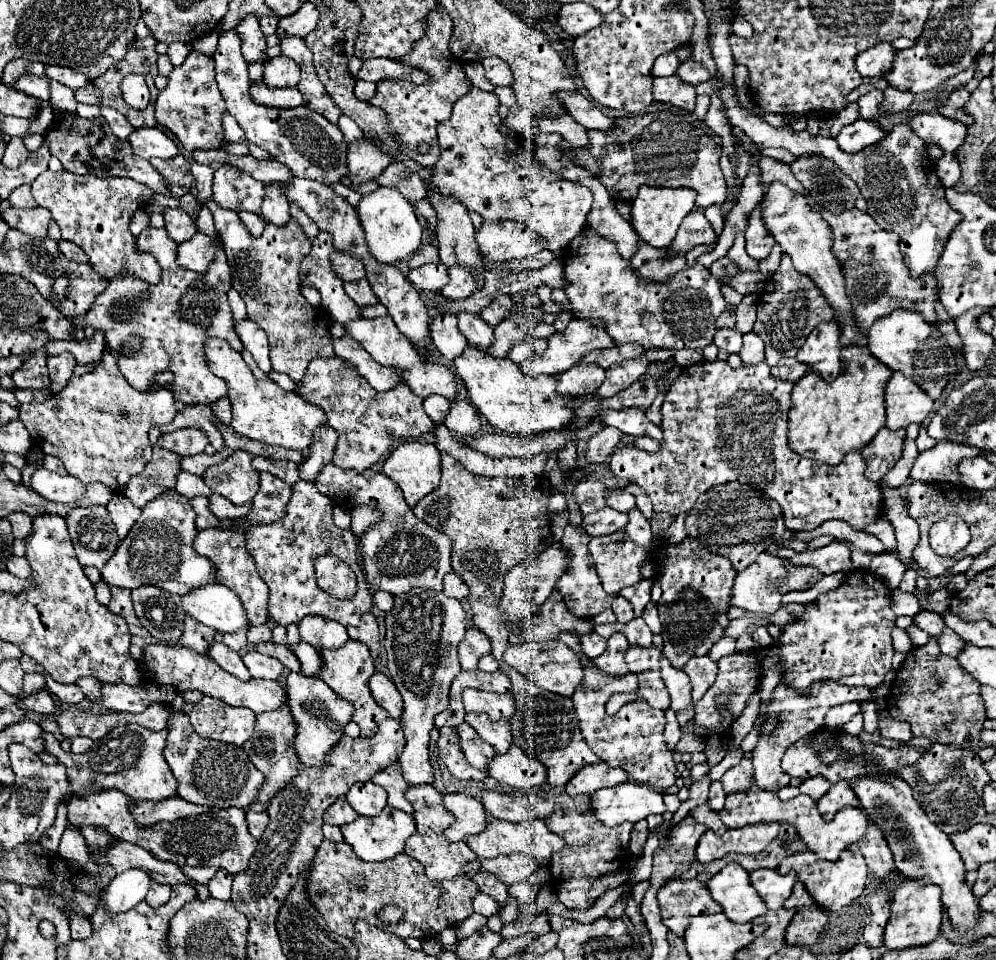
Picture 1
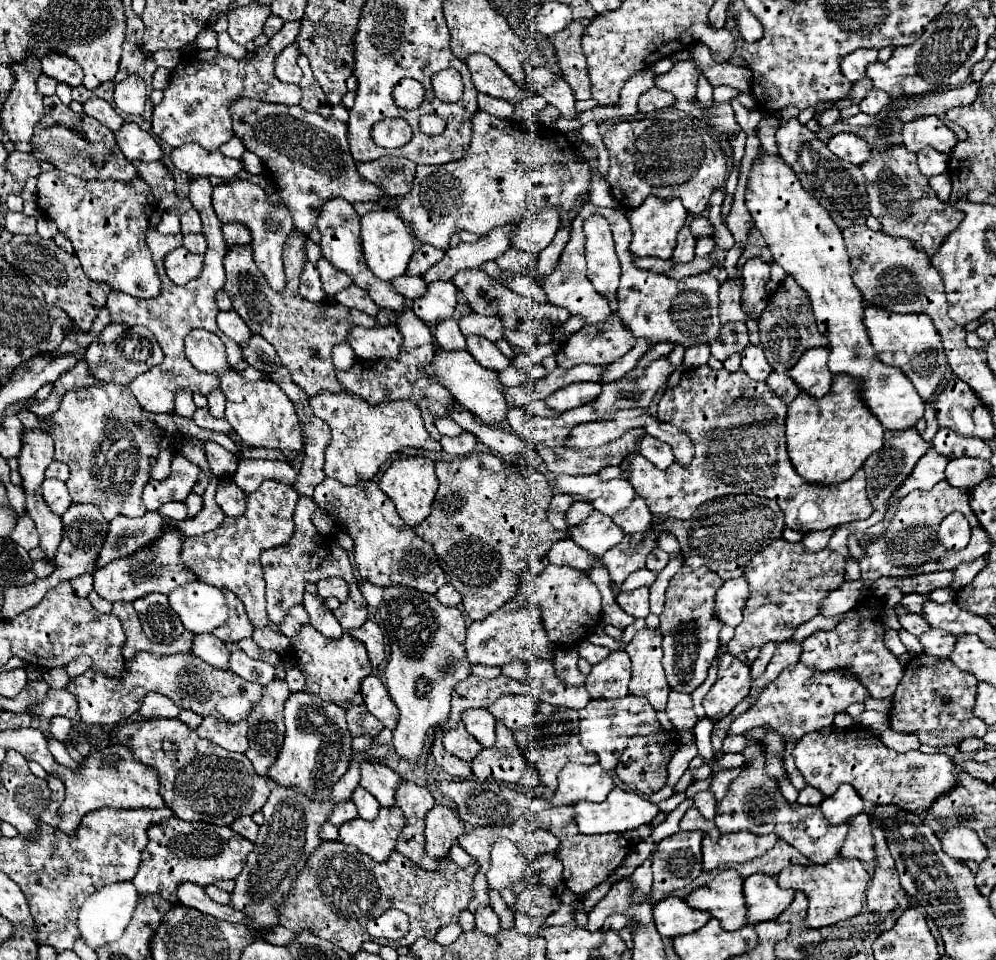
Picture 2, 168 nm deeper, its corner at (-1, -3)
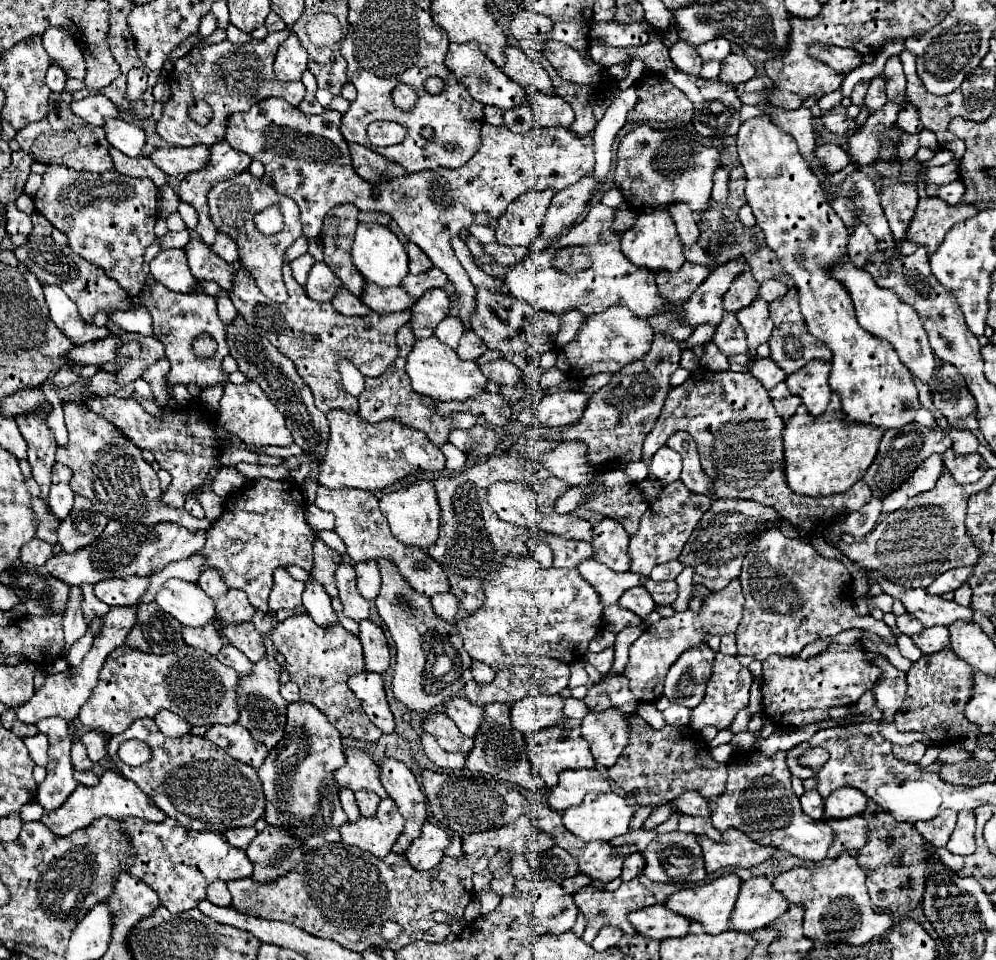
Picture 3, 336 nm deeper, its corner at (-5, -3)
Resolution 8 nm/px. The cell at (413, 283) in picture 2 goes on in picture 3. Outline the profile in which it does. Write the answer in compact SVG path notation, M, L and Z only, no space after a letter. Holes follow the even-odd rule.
M366 283L362 301L376 313L392 313L410 309L414 299L408 295L406 289L398 287L378 287L374 283Z

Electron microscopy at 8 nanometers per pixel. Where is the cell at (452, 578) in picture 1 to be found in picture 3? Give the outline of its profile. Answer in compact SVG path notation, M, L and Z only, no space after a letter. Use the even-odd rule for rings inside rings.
M450 591L448 593L440 593L440 595L432 597L432 607L434 607L436 615L440 615L446 621L452 621L456 611L458 611L458 599Z

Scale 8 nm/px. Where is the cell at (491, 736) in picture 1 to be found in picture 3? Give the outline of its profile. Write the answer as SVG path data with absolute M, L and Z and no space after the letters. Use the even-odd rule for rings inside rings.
M454 697L450 699L446 705L446 715L454 719L454 723L458 725L458 729L466 735L466 737L476 737L480 731L480 723L484 719L484 709L470 703L464 697Z

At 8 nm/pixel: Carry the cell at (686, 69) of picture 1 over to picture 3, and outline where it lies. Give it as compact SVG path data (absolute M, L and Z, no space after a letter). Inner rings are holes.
M730 53L724 61L722 61L722 71L720 71L720 81L722 83L730 83L730 85L738 85L744 83L748 79L754 77L754 65L738 53Z

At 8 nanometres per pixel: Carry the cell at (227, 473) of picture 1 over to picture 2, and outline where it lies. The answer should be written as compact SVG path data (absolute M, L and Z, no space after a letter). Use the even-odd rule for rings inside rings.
M228 475L226 477L220 477L216 501L218 501L220 509L228 517L238 517L246 509L246 493L244 491L238 491L238 487L234 487L232 477L228 477Z

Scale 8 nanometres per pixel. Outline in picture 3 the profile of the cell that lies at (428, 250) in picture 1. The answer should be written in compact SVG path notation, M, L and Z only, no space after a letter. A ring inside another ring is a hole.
M406 243L406 251L408 251L408 257L410 257L410 273L412 275L418 275L418 273L424 273L428 269L432 269L432 263L428 259L428 255L414 243Z

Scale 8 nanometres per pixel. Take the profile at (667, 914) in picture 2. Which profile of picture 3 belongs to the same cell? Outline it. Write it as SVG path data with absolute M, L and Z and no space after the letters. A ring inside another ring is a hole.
M656 903L654 907L644 907L642 911L634 911L628 917L638 935L660 941L668 937L688 935L692 923L682 915L674 915L674 911L666 911L664 903Z

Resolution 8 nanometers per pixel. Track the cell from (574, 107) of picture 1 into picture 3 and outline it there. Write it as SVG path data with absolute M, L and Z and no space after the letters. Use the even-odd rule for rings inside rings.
M506 47L506 67L502 69L510 79L514 79L516 83L520 83L522 87L532 87L540 93L546 95L556 95L554 93L554 85L548 77L548 73L536 63L532 61L522 49L518 47Z

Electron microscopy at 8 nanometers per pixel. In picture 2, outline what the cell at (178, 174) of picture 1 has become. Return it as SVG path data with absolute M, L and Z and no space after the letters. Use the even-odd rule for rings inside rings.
M138 161L132 165L136 167L138 177L142 177L150 185L152 195L156 197L156 201L162 209L168 209L178 203L178 197L174 193L174 177L162 161L150 161L150 163Z

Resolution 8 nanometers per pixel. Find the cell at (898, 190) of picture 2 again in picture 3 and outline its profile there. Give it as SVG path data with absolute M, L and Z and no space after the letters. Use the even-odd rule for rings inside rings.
M926 167L918 173L918 193L920 193L920 201L918 207L914 211L914 217L908 225L906 231L906 239L918 245L924 245L928 249L928 253L932 255L940 243L944 241L944 235L948 233L948 229L952 229L956 223L974 217L978 211L972 205L960 203L960 205L948 205L942 203L942 199L938 197L928 197L924 193L926 187Z

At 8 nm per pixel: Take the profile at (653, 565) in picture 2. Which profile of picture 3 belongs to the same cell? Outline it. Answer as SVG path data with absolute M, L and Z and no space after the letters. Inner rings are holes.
M672 559L672 561L666 561L666 563L660 563L658 567L654 567L654 571L650 573L650 577L654 581L666 581L666 579L676 579L676 575L684 569L684 565L678 561L678 559Z

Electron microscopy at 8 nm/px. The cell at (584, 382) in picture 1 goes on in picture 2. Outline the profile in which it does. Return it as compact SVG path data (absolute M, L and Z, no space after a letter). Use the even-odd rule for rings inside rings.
M572 383L554 391L554 395L546 399L546 405L556 413L564 413L568 409L576 409L584 403L594 401L600 395L600 391L602 391L600 383Z

